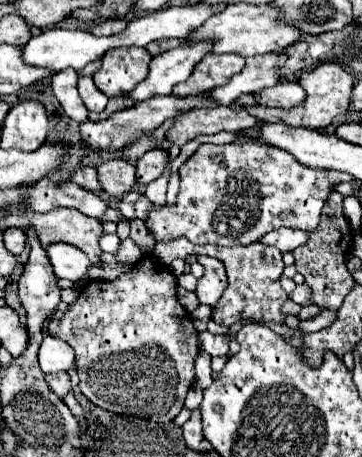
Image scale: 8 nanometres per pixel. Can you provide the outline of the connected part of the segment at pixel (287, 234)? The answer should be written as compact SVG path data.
M284 227L274 229L260 239L262 245L272 245L272 247L280 249L282 253L294 251L296 247L304 245L306 241L308 241L308 233L302 233L302 231L296 231L296 229L284 229Z

